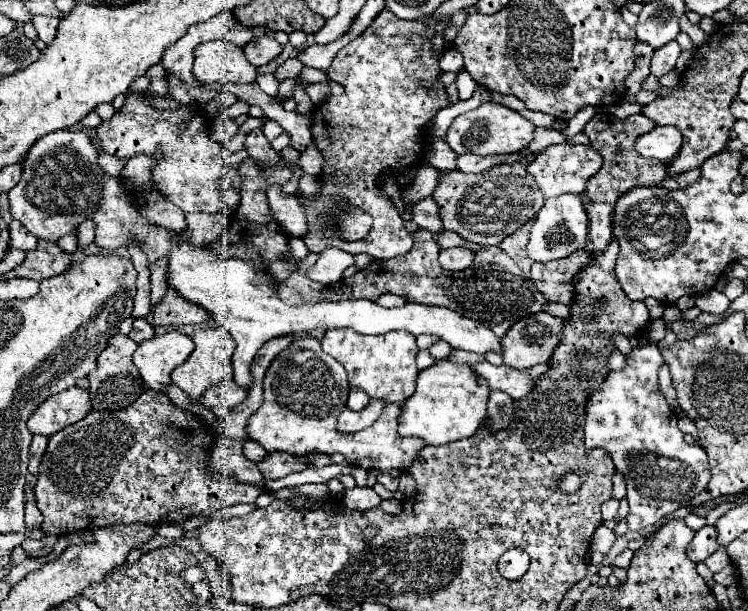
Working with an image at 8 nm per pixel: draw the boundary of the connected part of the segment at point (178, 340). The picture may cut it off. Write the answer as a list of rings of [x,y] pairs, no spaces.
[[[173,330],[141,342],[133,354],[133,364],[149,388],[161,390],[171,382],[171,372],[189,358],[193,348],[195,344],[187,334]]]

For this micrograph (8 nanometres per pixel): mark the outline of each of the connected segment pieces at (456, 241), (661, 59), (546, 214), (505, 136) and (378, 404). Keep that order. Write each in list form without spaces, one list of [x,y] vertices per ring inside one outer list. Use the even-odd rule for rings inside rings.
[[[443,230],[441,234],[433,234],[433,240],[435,240],[441,248],[451,248],[451,246],[467,246],[467,248],[471,248],[473,252],[479,248],[479,246],[469,244],[469,242],[465,242],[463,238],[459,238],[455,232],[447,232],[447,230]]]
[[[675,40],[661,46],[661,50],[655,50],[653,58],[651,58],[651,74],[661,78],[663,74],[675,70],[675,62],[677,62],[679,54],[681,54],[681,48]]]
[[[563,194],[557,198],[545,200],[543,208],[539,210],[533,228],[531,238],[527,242],[527,254],[535,262],[551,262],[559,258],[567,258],[569,254],[583,250],[587,246],[587,214],[581,202],[581,196],[575,194]]]
[[[487,102],[467,114],[461,114],[459,118],[453,120],[445,140],[447,144],[457,152],[457,154],[511,154],[511,152],[521,152],[527,148],[527,144],[533,140],[533,122],[523,118],[519,112],[513,112],[511,108],[495,102]]]
[[[373,398],[373,400],[369,400],[367,408],[363,408],[361,412],[353,412],[353,410],[345,408],[345,410],[341,412],[341,416],[339,416],[339,422],[337,422],[339,430],[357,432],[357,430],[369,428],[369,426],[381,416],[381,410],[383,410],[385,404],[387,404],[387,402]]]

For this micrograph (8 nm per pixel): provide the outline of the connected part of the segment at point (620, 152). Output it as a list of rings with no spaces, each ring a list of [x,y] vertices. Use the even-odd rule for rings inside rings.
[[[595,114],[583,128],[583,132],[589,136],[591,146],[603,156],[603,166],[599,168],[599,172],[589,178],[587,182],[587,198],[593,202],[609,202],[615,204],[619,196],[623,196],[625,192],[629,192],[635,186],[657,186],[663,178],[665,178],[665,162],[657,162],[657,160],[649,160],[649,158],[641,158],[635,150],[633,150],[633,142],[637,136],[649,132],[655,128],[655,122],[649,120],[643,114],[637,116],[629,116],[625,120],[613,116],[613,114]]]

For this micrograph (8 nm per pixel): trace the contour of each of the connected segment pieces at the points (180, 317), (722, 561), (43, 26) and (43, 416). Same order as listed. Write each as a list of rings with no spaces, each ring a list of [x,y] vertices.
[[[167,288],[167,294],[161,298],[159,304],[151,306],[151,312],[147,314],[147,322],[151,326],[183,326],[183,324],[203,324],[209,322],[211,316],[205,312],[205,308],[189,302],[177,290]]]
[[[719,548],[715,554],[711,554],[711,556],[705,560],[705,564],[707,564],[707,568],[709,568],[711,572],[723,570],[723,568],[729,564],[729,556],[727,556],[725,548]]]
[[[33,16],[33,26],[39,34],[39,40],[43,40],[45,44],[51,44],[55,34],[57,34],[57,26],[59,26],[59,18],[53,16]]]
[[[73,386],[59,394],[49,396],[27,420],[27,428],[33,434],[53,436],[61,428],[85,418],[91,410],[87,390]]]

